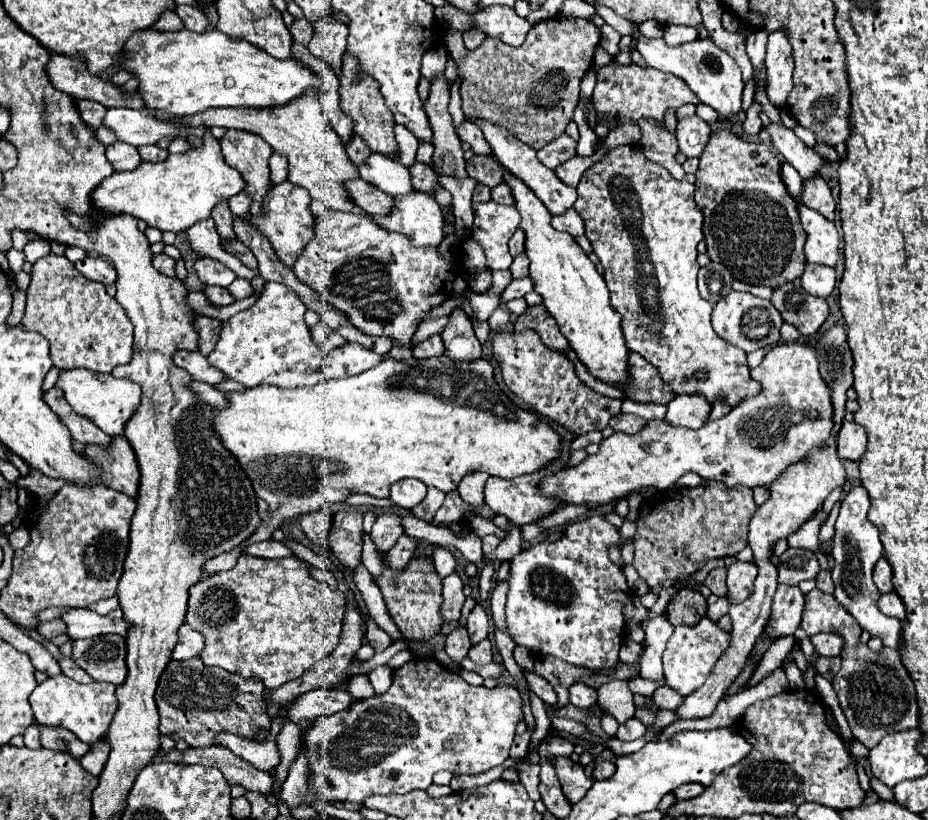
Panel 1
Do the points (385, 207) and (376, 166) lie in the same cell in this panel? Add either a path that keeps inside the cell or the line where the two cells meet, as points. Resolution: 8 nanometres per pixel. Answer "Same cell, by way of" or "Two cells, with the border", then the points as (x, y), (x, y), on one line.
Two cells, with the border (360, 178), (368, 181), (371, 185), (375, 185), (377, 189), (381, 189), (381, 191), (394, 198)

